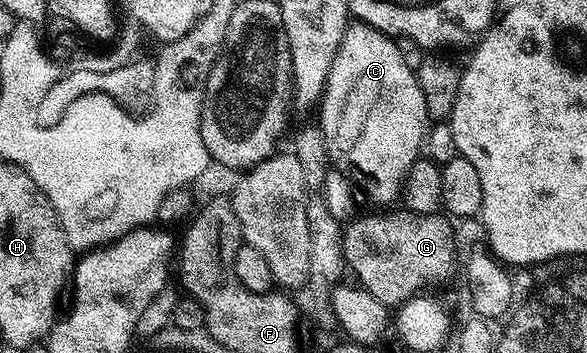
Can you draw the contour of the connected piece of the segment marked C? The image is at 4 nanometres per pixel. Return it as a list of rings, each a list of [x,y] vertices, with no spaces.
[[[351,21],[332,60],[320,105],[320,125],[331,163],[361,189],[363,186],[368,197],[378,202],[390,202],[393,198],[395,201],[402,193],[402,181],[406,179],[408,168],[412,168],[420,156],[421,150],[418,149],[422,146],[428,123],[424,92],[420,92],[418,75],[408,68],[408,64],[404,64],[397,41],[391,35],[367,26],[365,22]]]

